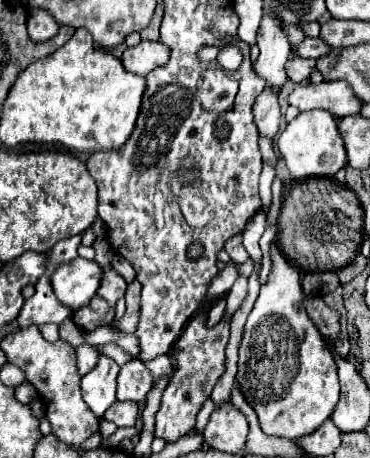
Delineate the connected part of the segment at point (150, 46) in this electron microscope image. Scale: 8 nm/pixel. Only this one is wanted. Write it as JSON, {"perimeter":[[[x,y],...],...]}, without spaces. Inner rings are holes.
{"perimeter":[[[142,40],[138,46],[124,50],[124,54],[122,54],[122,66],[124,66],[126,72],[146,76],[154,68],[166,64],[168,56],[170,56],[170,50],[164,48],[162,42]]]}

